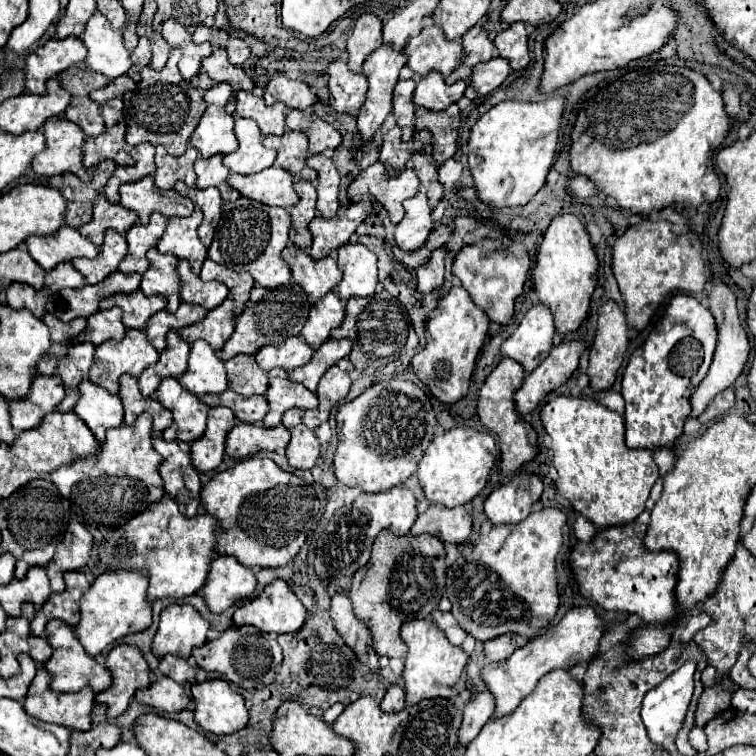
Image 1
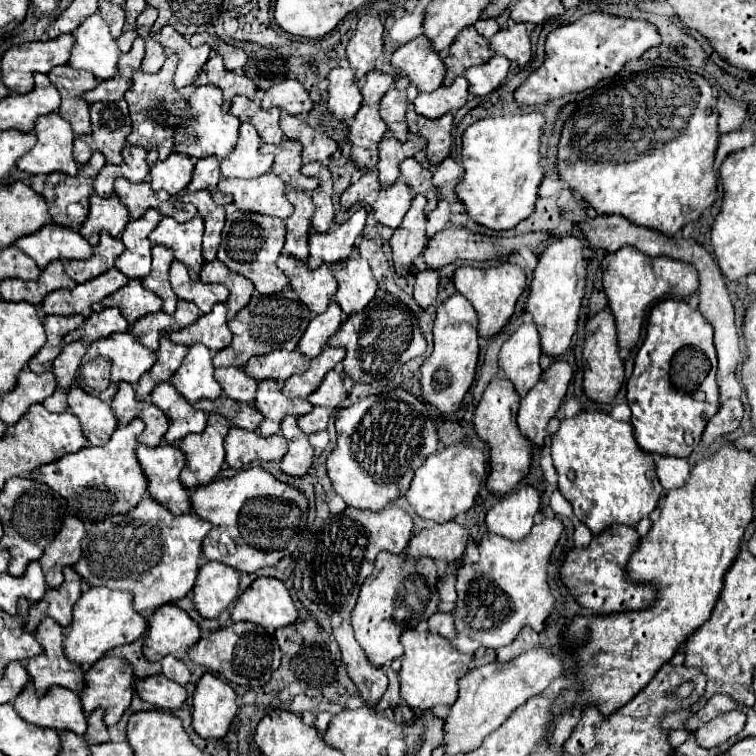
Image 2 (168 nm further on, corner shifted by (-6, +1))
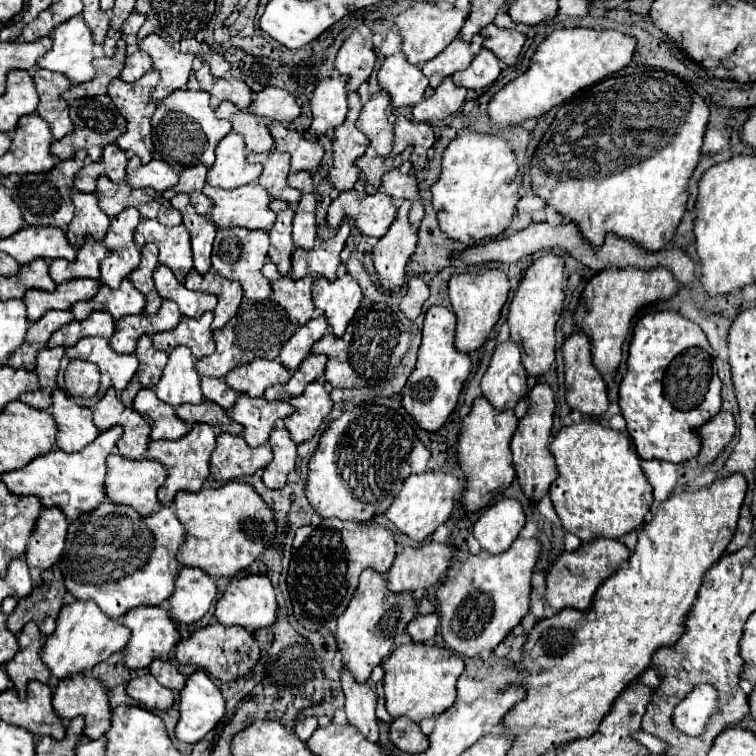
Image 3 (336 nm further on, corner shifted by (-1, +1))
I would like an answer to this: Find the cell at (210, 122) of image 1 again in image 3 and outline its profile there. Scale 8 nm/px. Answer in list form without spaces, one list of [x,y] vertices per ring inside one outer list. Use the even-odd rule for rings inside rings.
[[[180,89],[162,99],[152,117],[152,133],[154,133],[154,157],[170,163],[174,169],[190,167],[190,165],[206,165],[214,163],[214,149],[220,139],[224,139],[232,125],[230,121],[218,119],[208,105],[210,93],[206,91],[188,91]]]

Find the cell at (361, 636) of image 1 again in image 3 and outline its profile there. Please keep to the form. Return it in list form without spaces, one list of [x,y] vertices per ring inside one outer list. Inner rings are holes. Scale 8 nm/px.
[[[342,667],[342,689],[346,695],[346,719],[356,727],[368,741],[378,743],[378,723],[376,723],[376,695],[366,683],[356,683],[348,669]]]

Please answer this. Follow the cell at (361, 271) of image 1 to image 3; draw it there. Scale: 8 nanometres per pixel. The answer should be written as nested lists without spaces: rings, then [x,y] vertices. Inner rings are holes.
[[[348,273],[336,281],[318,277],[314,279],[312,301],[314,307],[324,313],[330,333],[334,337],[342,337],[362,301],[362,291]]]

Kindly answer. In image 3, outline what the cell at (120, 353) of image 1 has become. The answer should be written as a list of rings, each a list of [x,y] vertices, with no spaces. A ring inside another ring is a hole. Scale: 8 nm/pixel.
[[[84,337],[76,345],[68,347],[64,353],[64,361],[70,359],[84,359],[98,365],[102,377],[96,399],[100,399],[110,387],[114,387],[118,393],[124,391],[138,369],[138,359],[134,355],[112,351],[108,341],[102,337]]]

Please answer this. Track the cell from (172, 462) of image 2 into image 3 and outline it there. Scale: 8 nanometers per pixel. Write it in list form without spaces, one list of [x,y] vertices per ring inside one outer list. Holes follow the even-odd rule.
[[[110,455],[106,459],[106,481],[104,481],[104,485],[106,485],[108,501],[130,505],[140,515],[150,515],[152,511],[160,509],[160,501],[158,501],[156,493],[158,493],[158,487],[164,483],[164,479],[166,479],[166,469],[158,461],[148,461],[148,459],[130,461],[130,459],[124,459],[120,455]]]

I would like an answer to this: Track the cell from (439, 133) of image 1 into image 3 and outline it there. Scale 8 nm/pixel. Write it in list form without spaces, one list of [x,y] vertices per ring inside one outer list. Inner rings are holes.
[[[398,117],[394,121],[394,147],[392,147],[392,157],[400,155],[408,145],[412,145],[410,161],[414,171],[422,171],[426,161],[428,161],[428,149],[434,145],[434,129],[426,123],[416,123],[406,117]]]

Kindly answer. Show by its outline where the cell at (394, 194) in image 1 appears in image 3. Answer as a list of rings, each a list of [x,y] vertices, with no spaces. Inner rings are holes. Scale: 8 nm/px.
[[[358,179],[350,191],[340,193],[328,207],[326,223],[330,227],[338,227],[344,219],[352,219],[358,231],[366,237],[380,239],[396,217],[396,207],[386,193],[368,195],[364,191],[364,183]]]

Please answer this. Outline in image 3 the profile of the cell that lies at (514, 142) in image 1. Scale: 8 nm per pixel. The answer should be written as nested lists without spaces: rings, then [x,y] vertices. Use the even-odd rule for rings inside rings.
[[[462,133],[442,153],[442,173],[430,187],[432,207],[438,217],[440,231],[468,247],[488,237],[500,235],[516,215],[518,167],[510,145],[500,135]]]

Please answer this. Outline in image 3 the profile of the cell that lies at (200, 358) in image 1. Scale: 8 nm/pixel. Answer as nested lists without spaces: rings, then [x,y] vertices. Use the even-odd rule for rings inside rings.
[[[178,347],[168,353],[164,373],[154,387],[156,397],[172,407],[178,407],[182,403],[202,403],[204,397],[200,391],[200,375],[196,373],[194,365],[196,359],[186,347]]]

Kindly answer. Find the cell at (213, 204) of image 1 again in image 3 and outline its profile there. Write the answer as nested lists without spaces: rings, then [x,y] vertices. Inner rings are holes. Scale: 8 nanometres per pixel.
[[[180,193],[172,199],[174,209],[182,213],[182,223],[190,231],[190,241],[192,241],[192,257],[194,257],[194,269],[198,273],[208,273],[212,263],[210,263],[210,253],[212,253],[212,243],[216,235],[216,227],[210,221],[210,217],[200,217],[196,215],[194,207],[188,201],[188,195]]]

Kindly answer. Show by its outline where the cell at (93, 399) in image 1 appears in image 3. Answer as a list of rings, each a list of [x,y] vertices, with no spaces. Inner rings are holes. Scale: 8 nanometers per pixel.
[[[60,389],[52,393],[52,417],[58,425],[56,447],[64,453],[74,453],[92,443],[98,437],[98,429],[92,421],[88,407],[78,407]]]

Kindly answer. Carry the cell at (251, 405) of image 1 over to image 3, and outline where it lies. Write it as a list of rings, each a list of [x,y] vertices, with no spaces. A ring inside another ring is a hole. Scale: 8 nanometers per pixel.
[[[202,401],[198,405],[180,405],[180,407],[176,407],[176,415],[184,423],[190,423],[190,425],[208,423],[218,433],[230,433],[230,435],[242,433],[242,425],[234,425],[234,421],[228,417],[228,413],[210,401]]]

